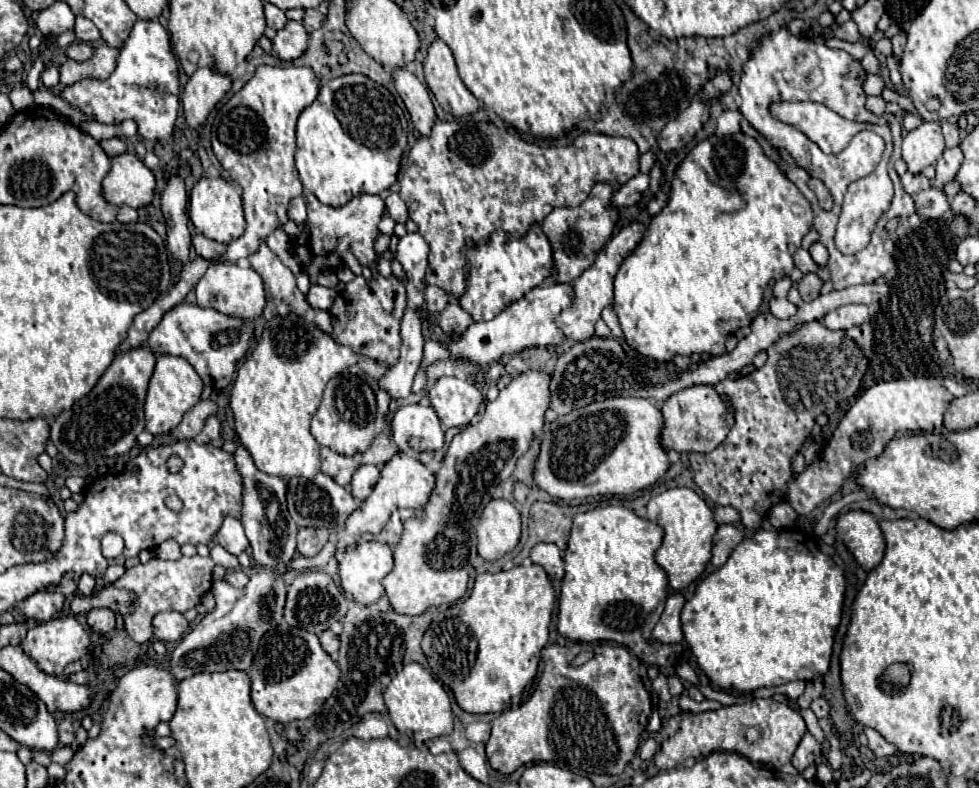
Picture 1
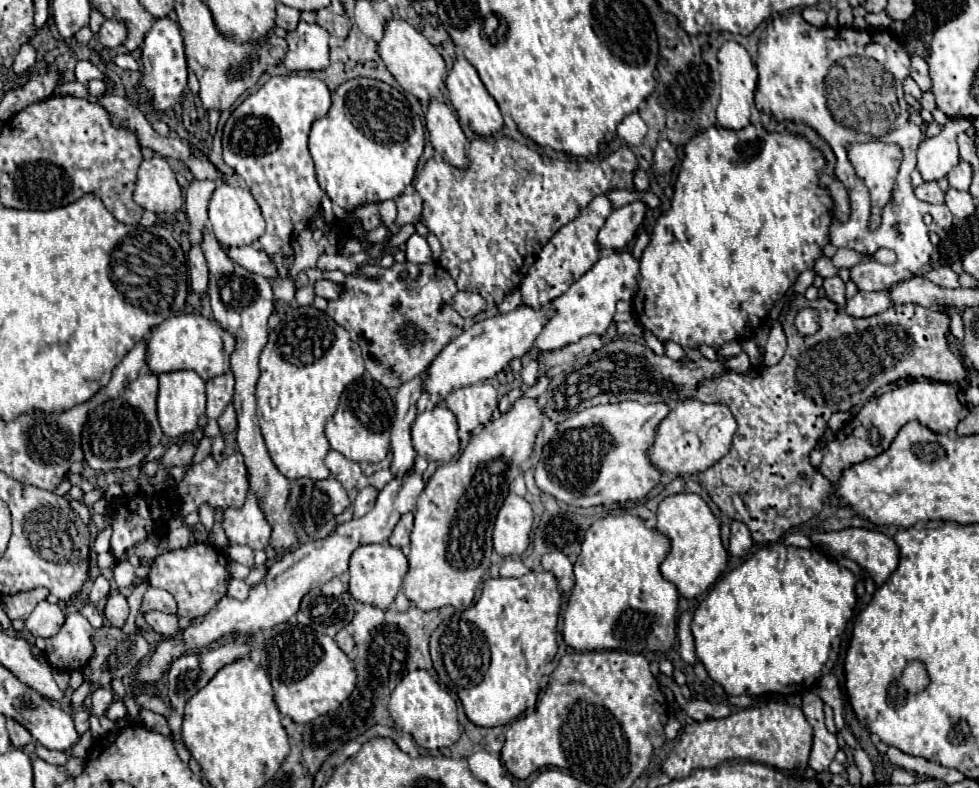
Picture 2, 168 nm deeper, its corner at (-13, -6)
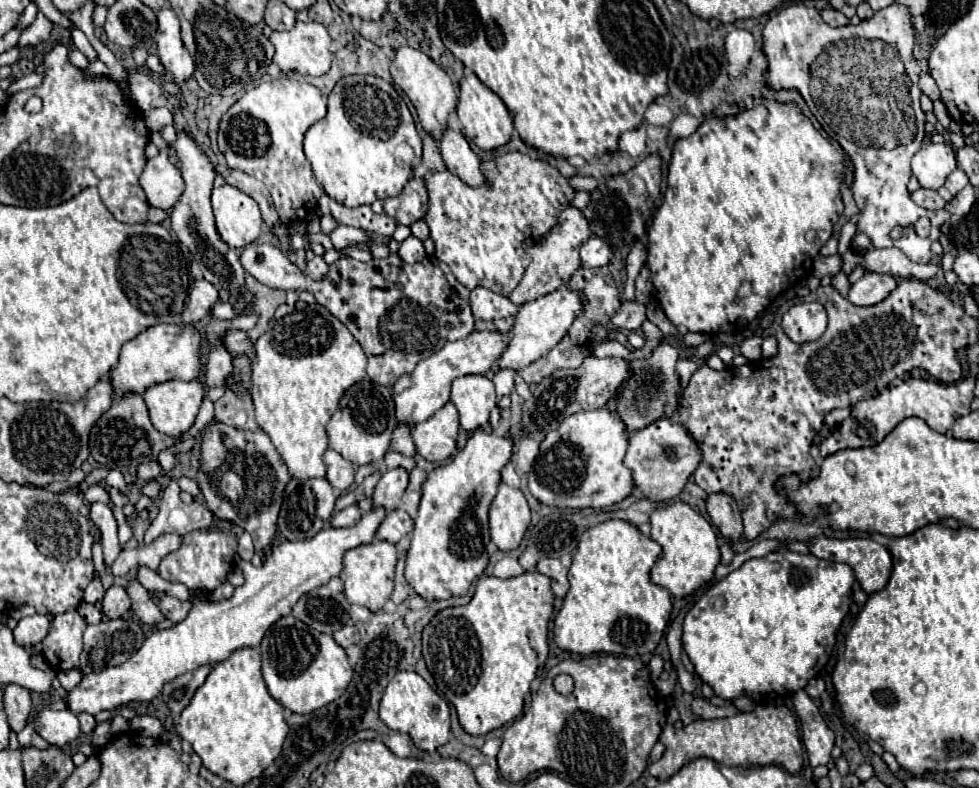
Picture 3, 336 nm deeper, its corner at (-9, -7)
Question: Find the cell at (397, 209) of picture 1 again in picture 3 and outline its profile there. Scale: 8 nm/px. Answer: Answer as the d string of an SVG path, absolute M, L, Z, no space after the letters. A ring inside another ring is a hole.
M410 179L404 191L396 197L384 201L384 211L388 217L396 219L400 225L412 225L426 215L428 195L422 179Z

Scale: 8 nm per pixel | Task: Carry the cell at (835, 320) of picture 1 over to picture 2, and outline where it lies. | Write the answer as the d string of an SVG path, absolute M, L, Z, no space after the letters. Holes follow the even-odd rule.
M880 290L880 292L856 292L854 298L848 300L846 304L846 314L856 316L856 318L866 318L880 314L892 306L892 300L888 298L890 290Z

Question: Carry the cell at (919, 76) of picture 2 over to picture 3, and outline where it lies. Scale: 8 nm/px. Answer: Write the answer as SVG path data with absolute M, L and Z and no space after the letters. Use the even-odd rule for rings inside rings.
M920 73L918 87L920 87L920 91L922 91L922 93L926 93L932 101L936 101L936 99L940 97L940 91L938 91L938 87L936 87L934 79L930 77L930 73Z

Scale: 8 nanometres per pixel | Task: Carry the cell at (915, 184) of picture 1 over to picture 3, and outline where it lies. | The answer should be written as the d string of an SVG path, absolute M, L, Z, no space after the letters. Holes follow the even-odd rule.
M922 187L912 193L912 201L924 209L942 209L946 205L946 201L934 189L922 189Z

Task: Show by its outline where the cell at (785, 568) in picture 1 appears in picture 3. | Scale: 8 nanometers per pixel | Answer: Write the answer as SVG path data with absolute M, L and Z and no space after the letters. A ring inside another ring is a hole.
M780 549L780 551L768 553L768 555L758 557L758 559L750 559L740 569L732 571L724 581L718 581L716 585L712 585L710 591L704 597L700 597L700 601L686 613L682 647L684 647L686 655L690 657L690 661L694 663L694 669L700 675L700 679L704 683L708 683L714 689L714 693L722 699L734 699L734 697L746 695L754 701L760 701L762 695L766 695L766 693L776 693L776 695L794 693L798 689L804 689L808 685L808 681L814 679L826 667L826 663L832 655L834 643L836 643L836 631L838 631L838 627L840 627L840 623L842 623L844 615L848 613L850 603L852 603L852 583L854 583L854 575L852 575L852 569L848 565L824 563L824 559L816 559L814 555L802 555L802 553L794 553L788 549ZM716 597L722 597L722 601L724 601L724 605L720 609L712 603Z

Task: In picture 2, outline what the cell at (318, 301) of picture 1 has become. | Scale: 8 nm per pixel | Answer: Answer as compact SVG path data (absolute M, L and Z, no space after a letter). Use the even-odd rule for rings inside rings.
M318 280L318 282L314 284L314 290L316 290L318 296L322 296L322 298L326 298L326 300L334 300L334 298L338 298L338 294L340 294L340 284L336 284L336 282L332 282L332 280Z

